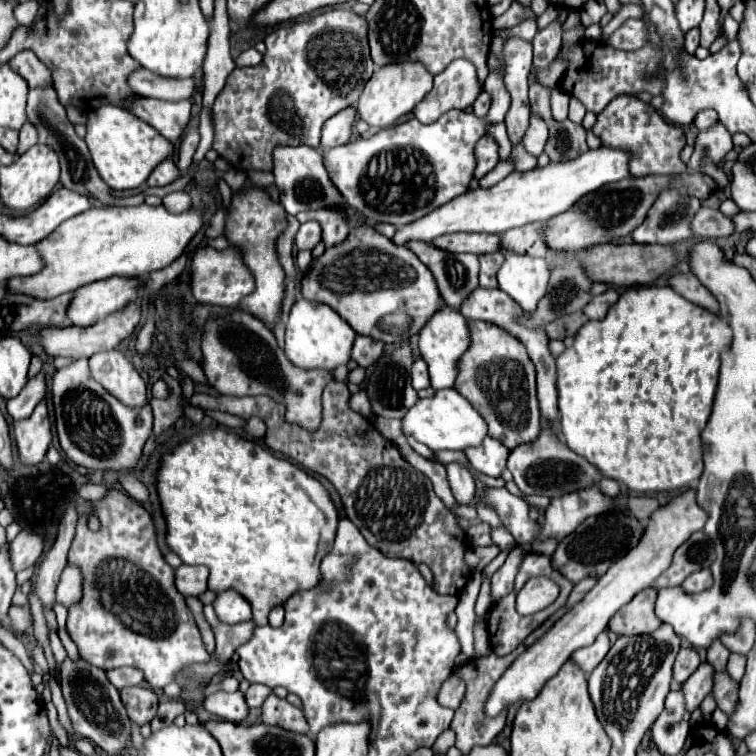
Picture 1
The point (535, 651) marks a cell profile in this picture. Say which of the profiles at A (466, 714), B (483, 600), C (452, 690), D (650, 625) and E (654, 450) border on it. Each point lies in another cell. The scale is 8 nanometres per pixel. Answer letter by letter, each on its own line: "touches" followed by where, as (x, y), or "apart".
A: touches (495, 684)
B: apart
C: apart
D: touches (626, 604)
E: touches (685, 488)

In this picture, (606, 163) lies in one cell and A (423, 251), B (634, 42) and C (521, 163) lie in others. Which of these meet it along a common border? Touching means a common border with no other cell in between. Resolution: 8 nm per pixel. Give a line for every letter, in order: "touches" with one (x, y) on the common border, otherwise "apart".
A: touches (418, 240)
B: apart
C: touches (524, 170)

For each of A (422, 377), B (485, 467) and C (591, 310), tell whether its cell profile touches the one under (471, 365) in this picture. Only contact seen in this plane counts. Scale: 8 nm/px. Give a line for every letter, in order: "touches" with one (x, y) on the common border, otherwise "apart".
A: apart
B: touches (500, 441)
C: apart

